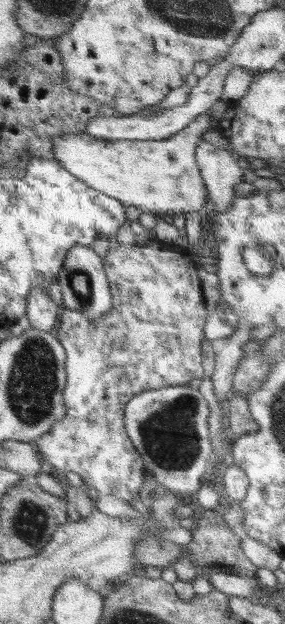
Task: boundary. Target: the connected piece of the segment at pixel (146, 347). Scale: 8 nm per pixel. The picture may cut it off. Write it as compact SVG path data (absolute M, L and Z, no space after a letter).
M150 240L145 246L120 246L113 244L108 250L108 254L103 258L104 270L108 281L110 281L110 290L112 293L112 310L106 316L100 316L99 320L90 322L84 318L78 311L66 309L61 315L60 328L56 332L56 339L65 351L65 374L67 377L66 386L63 393L66 413L64 419L56 422L50 432L44 436L36 438L32 443L38 452L42 453L44 460L54 467L54 471L61 470L63 473L74 472L82 477L86 483L84 486L96 488L98 494L113 494L116 498L122 499L128 504L132 504L133 499L140 498L139 490L144 482L144 462L140 453L136 451L130 437L125 431L125 405L135 396L142 392L166 388L174 385L188 385L191 380L202 379L205 372L202 368L202 342L204 342L204 324L208 318L206 313L206 304L200 279L198 279L198 265L194 263L191 255L187 252L174 252L174 250L164 250L157 240Z

